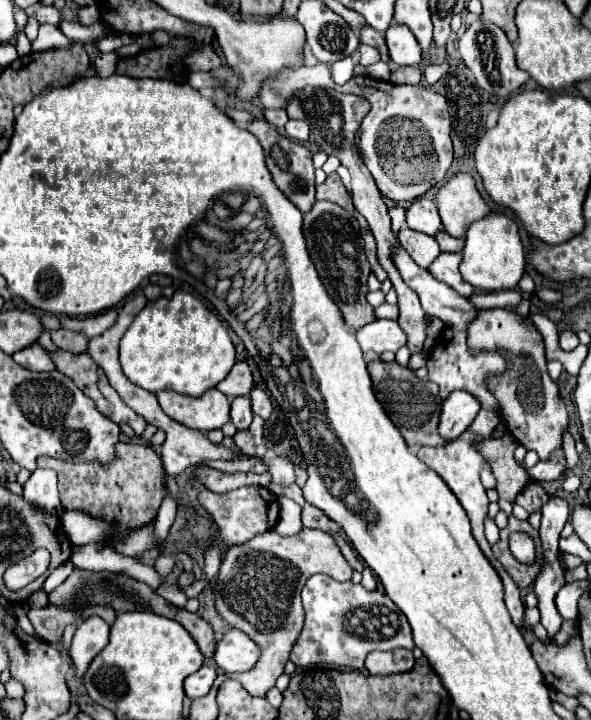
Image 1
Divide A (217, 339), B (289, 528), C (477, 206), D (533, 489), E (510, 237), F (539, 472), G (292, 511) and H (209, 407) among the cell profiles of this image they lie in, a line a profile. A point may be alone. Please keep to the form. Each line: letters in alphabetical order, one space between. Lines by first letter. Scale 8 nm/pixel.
A
B G
C
D
E
F
H

